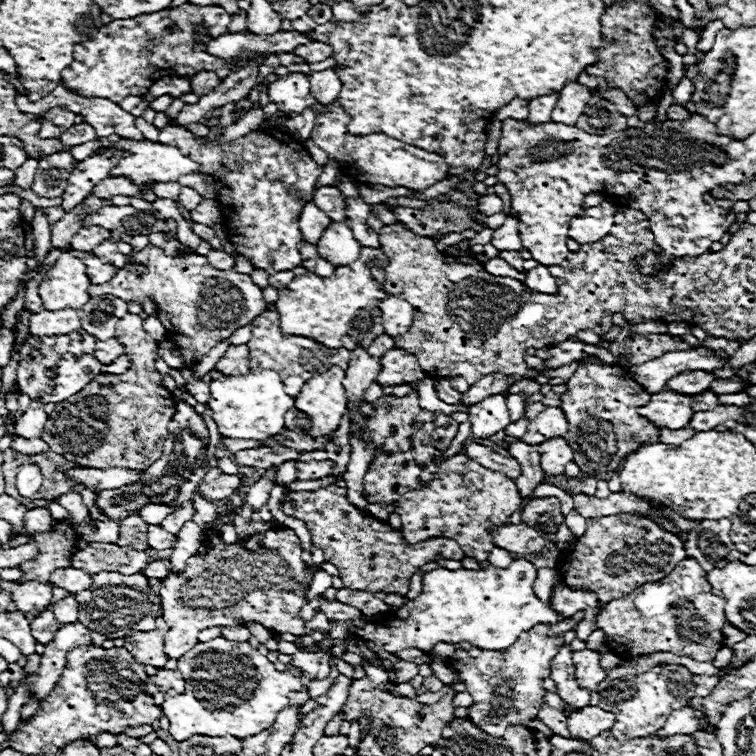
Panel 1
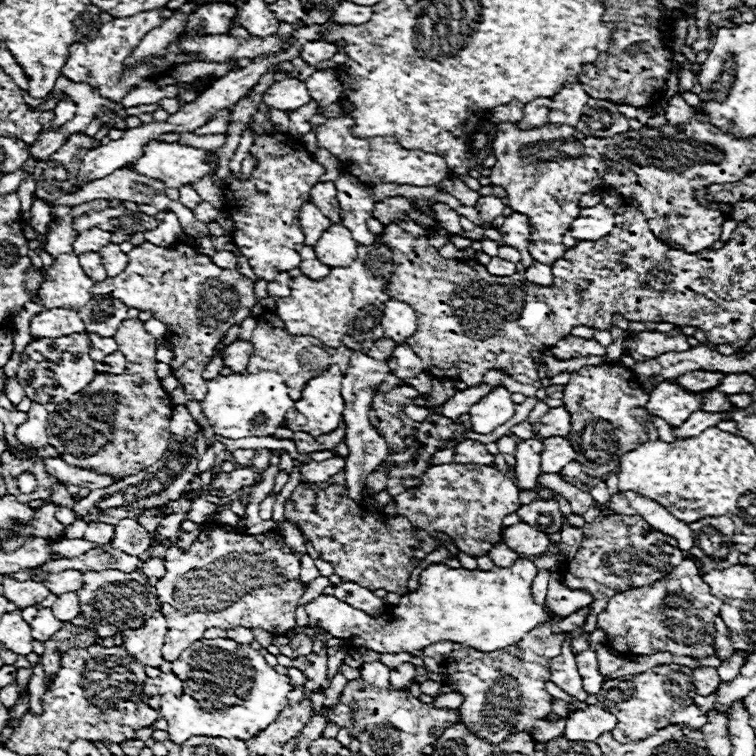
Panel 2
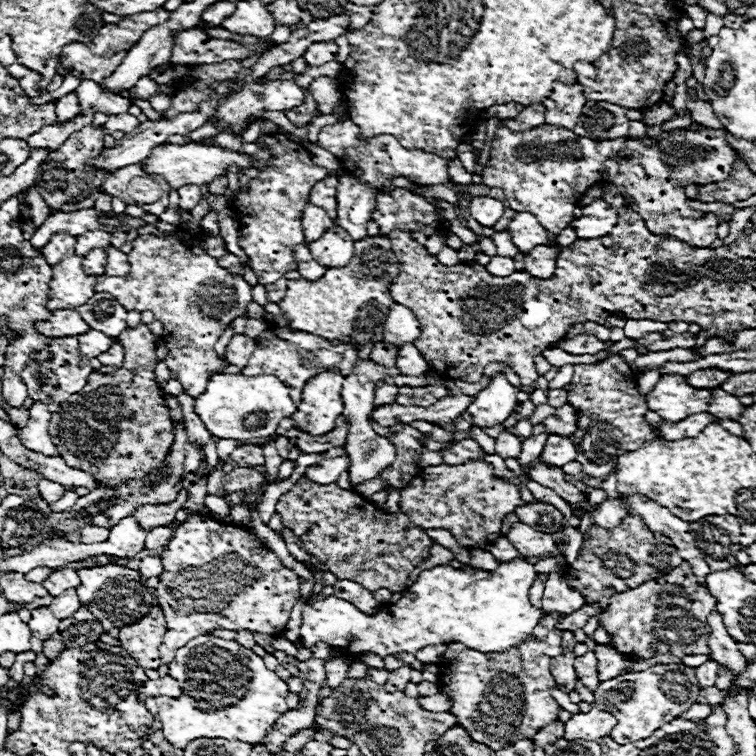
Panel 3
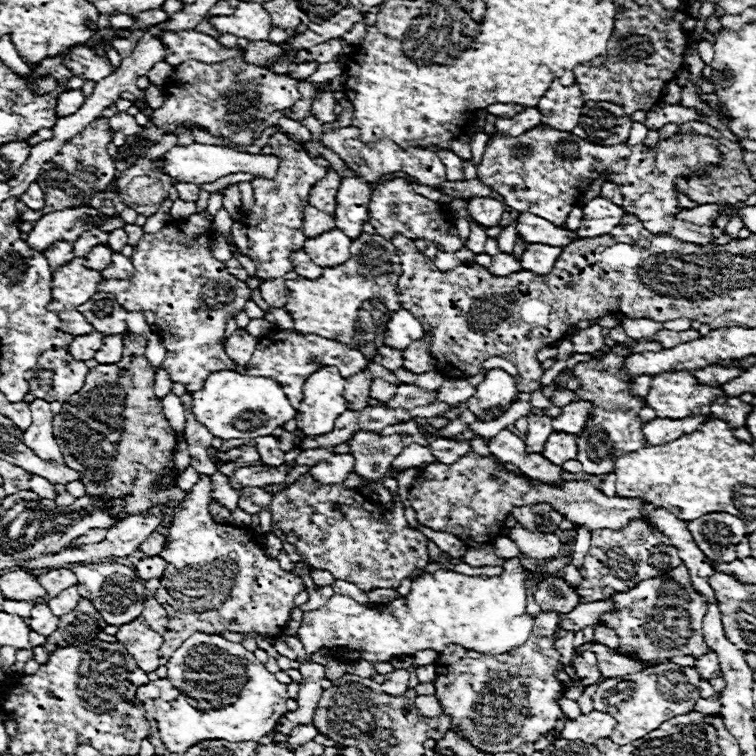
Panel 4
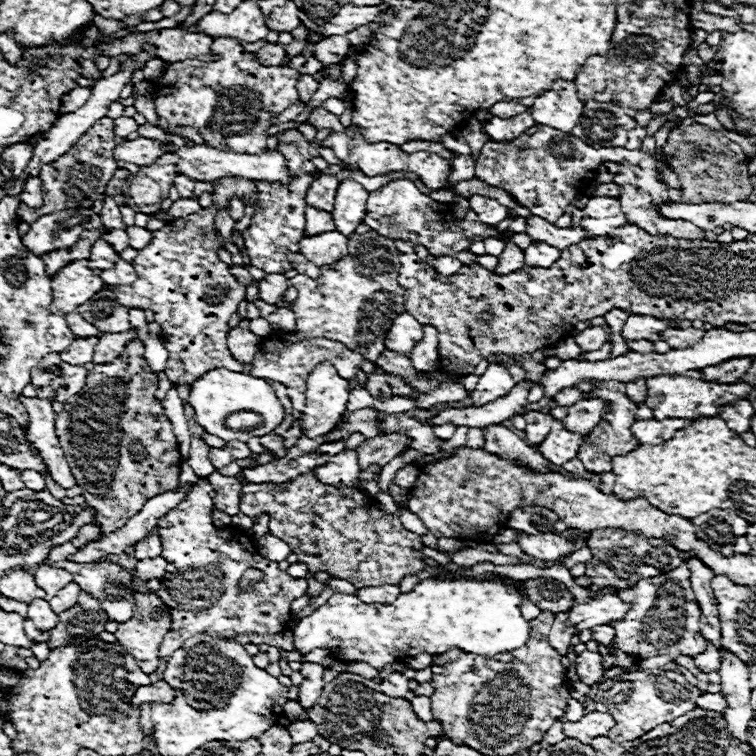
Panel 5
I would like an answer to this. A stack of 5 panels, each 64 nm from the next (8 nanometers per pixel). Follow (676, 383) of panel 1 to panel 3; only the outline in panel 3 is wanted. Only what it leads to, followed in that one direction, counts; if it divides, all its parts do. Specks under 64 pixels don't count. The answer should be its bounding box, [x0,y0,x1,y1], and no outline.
[688,370,732,388]

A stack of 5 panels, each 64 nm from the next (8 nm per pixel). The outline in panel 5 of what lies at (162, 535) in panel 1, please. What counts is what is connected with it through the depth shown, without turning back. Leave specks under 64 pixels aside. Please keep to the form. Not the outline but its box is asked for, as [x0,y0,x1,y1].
[56,340,178,540]

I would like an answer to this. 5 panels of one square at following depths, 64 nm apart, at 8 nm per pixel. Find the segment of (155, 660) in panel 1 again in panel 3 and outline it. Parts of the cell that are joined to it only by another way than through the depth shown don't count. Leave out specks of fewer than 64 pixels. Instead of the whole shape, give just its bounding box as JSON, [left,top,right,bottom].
[118,606,166,670]

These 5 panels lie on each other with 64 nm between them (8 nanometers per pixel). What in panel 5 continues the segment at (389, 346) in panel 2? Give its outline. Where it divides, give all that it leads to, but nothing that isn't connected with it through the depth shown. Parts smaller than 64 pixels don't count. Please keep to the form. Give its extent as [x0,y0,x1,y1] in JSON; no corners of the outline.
[376,350,424,378]

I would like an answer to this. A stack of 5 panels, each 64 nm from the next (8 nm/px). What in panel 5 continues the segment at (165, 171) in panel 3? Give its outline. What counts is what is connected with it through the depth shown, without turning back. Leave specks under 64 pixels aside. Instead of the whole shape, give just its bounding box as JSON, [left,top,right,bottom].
[174,144,292,184]

